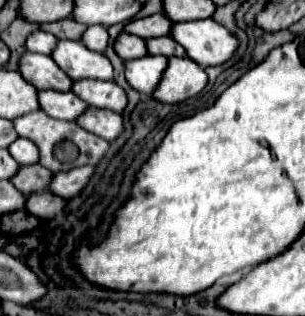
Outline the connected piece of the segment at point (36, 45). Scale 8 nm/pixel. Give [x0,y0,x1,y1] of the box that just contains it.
[26,30,58,56]

